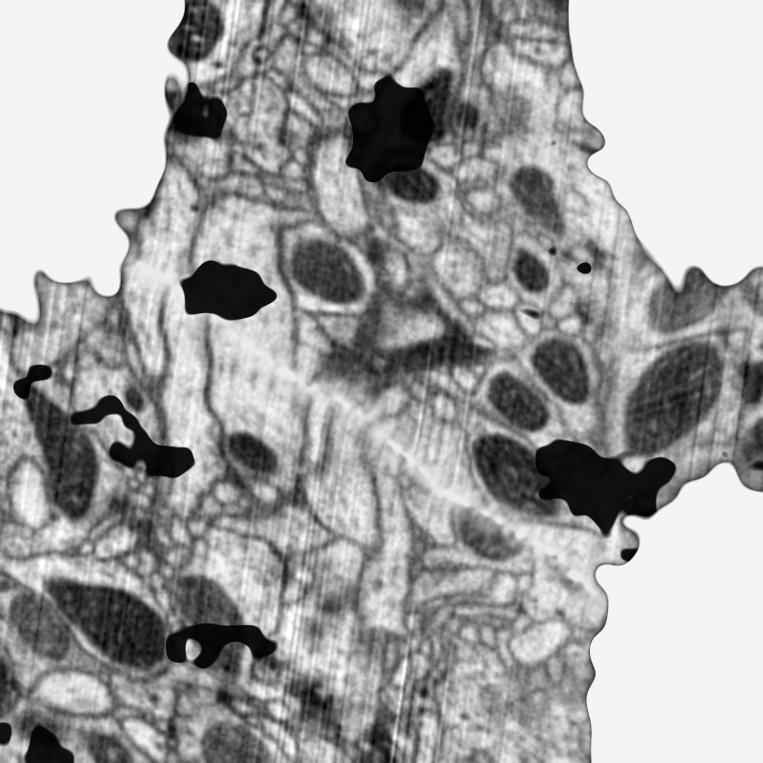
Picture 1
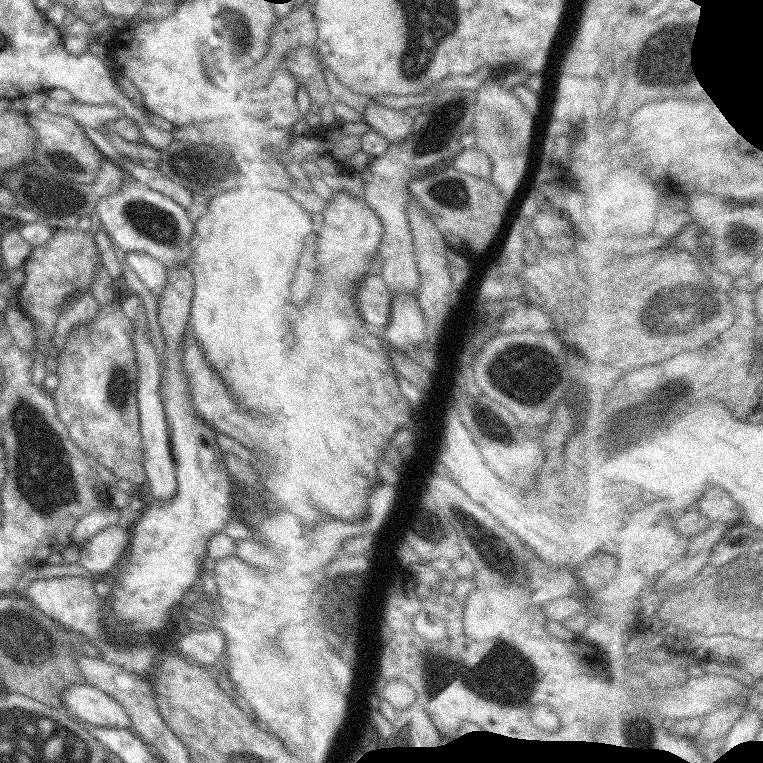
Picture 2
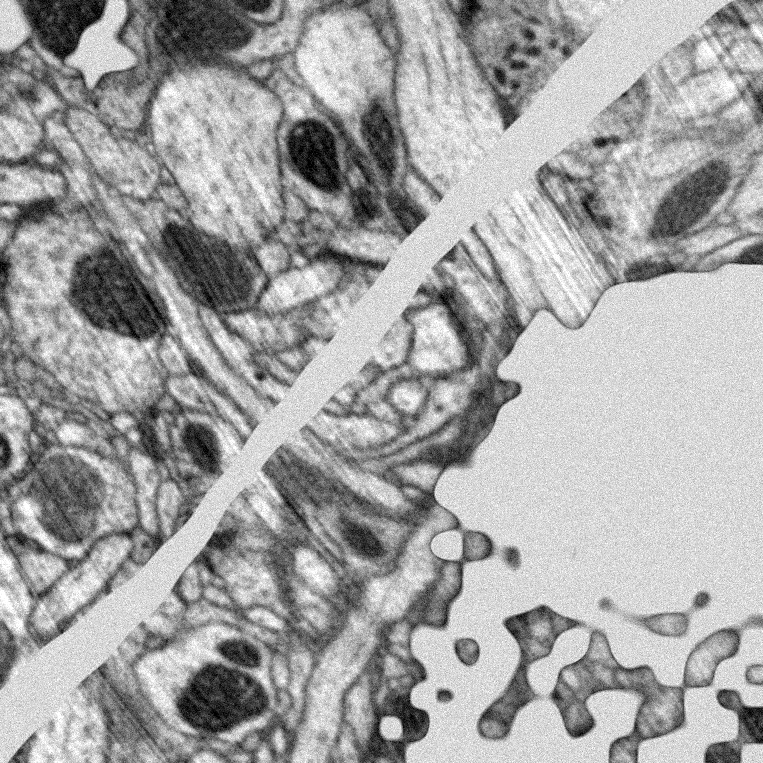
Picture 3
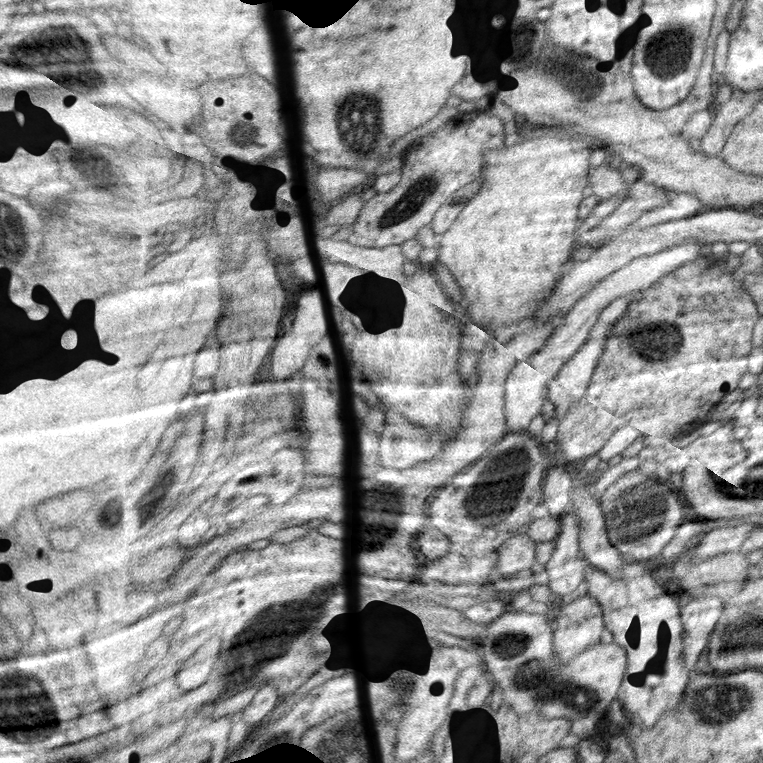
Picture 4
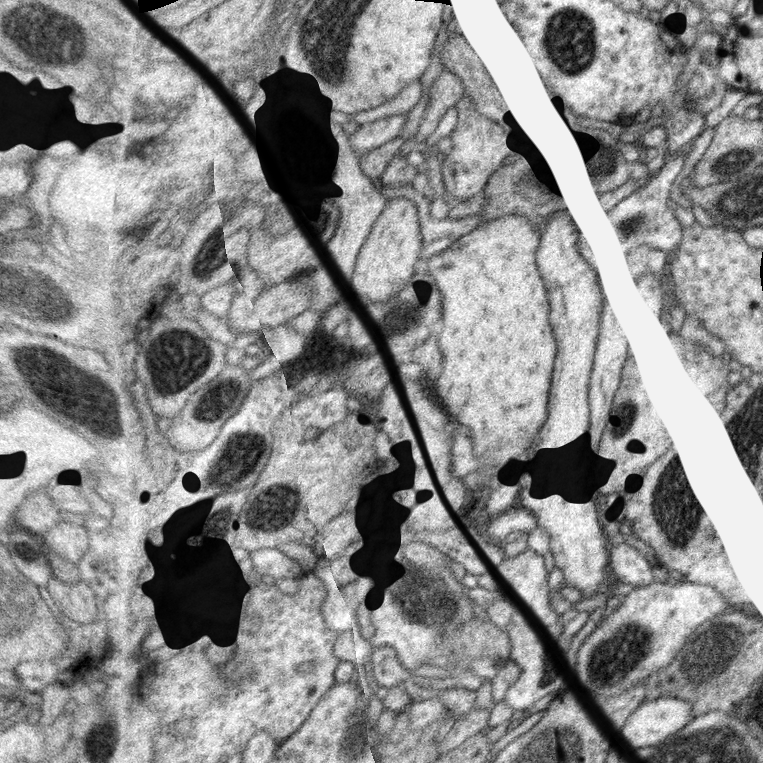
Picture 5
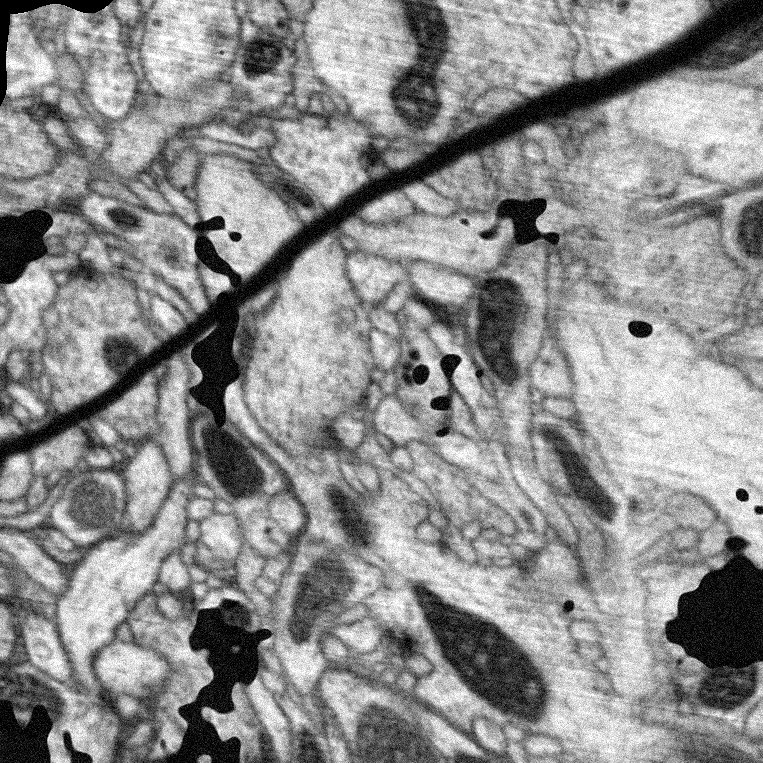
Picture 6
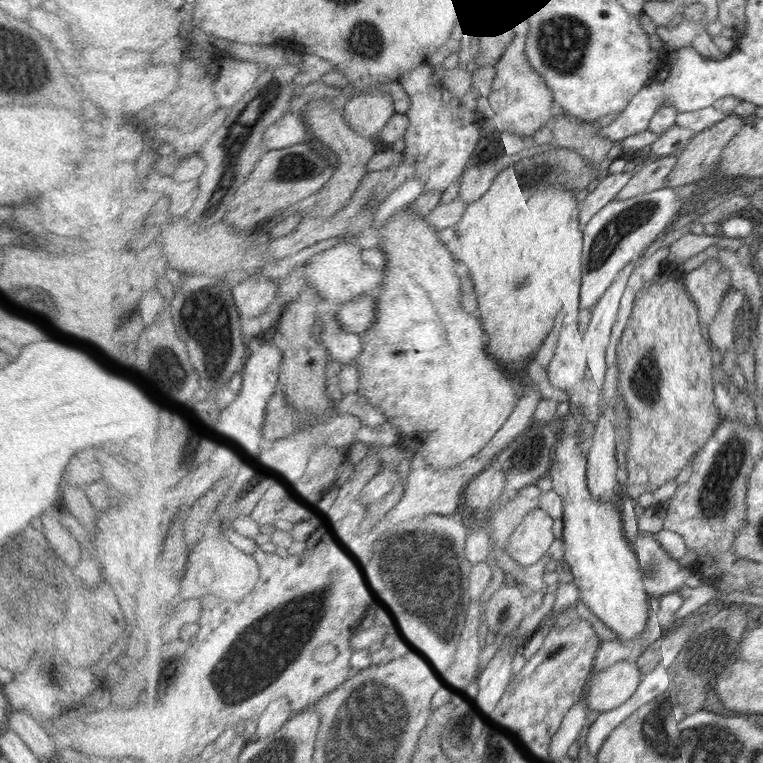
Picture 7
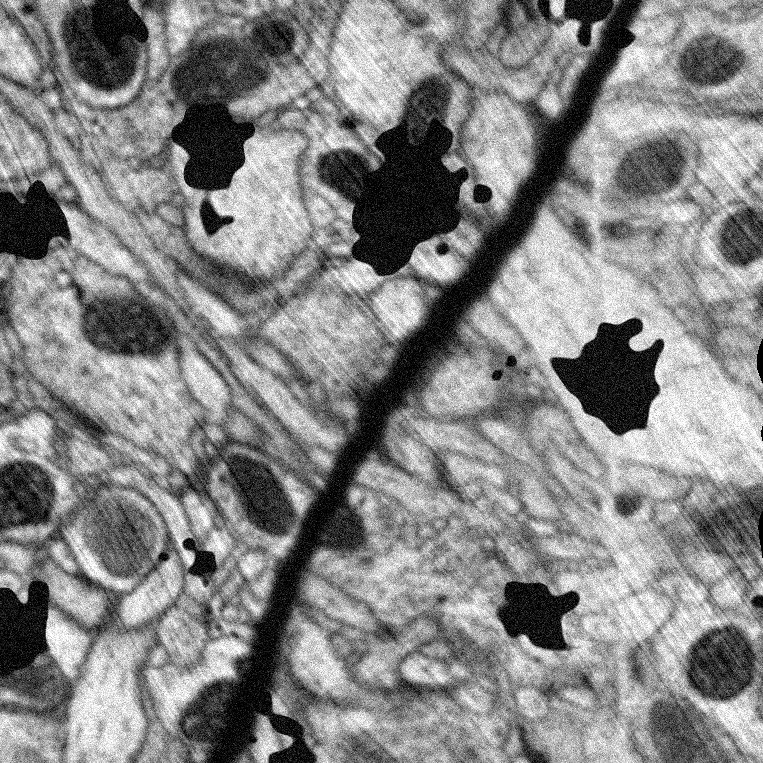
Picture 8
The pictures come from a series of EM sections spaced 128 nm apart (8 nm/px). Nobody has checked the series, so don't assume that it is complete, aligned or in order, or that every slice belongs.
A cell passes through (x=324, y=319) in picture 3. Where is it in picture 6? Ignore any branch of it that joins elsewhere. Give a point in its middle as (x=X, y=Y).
(x=372, y=276)

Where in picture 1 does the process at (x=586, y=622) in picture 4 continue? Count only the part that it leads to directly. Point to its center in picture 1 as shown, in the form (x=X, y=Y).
(x=243, y=761)

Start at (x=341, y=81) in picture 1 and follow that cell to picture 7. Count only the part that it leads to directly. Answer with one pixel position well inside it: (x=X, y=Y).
(x=367, y=114)

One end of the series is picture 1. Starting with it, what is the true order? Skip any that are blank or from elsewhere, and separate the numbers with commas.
1, 5, 2, 7, 6, 4, 8, 3

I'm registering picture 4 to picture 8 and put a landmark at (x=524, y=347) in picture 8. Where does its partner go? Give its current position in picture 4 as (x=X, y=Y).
(x=205, y=362)

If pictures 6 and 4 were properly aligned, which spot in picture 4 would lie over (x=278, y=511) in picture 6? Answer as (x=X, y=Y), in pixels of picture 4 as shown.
(x=451, y=537)

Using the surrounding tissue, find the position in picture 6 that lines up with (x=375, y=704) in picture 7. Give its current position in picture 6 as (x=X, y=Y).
(x=388, y=725)

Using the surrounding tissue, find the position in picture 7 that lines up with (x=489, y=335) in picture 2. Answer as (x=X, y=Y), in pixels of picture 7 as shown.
(x=189, y=337)

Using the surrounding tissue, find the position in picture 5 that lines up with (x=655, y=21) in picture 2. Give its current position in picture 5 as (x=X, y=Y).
(x=53, y=5)

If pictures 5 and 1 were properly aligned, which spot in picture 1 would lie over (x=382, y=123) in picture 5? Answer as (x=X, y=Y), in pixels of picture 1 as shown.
(x=349, y=83)

